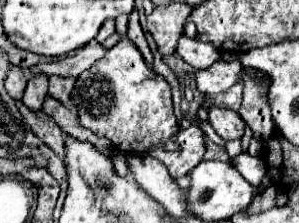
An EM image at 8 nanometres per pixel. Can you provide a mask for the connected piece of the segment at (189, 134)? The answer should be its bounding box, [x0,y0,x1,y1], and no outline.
[148,125,206,179]

